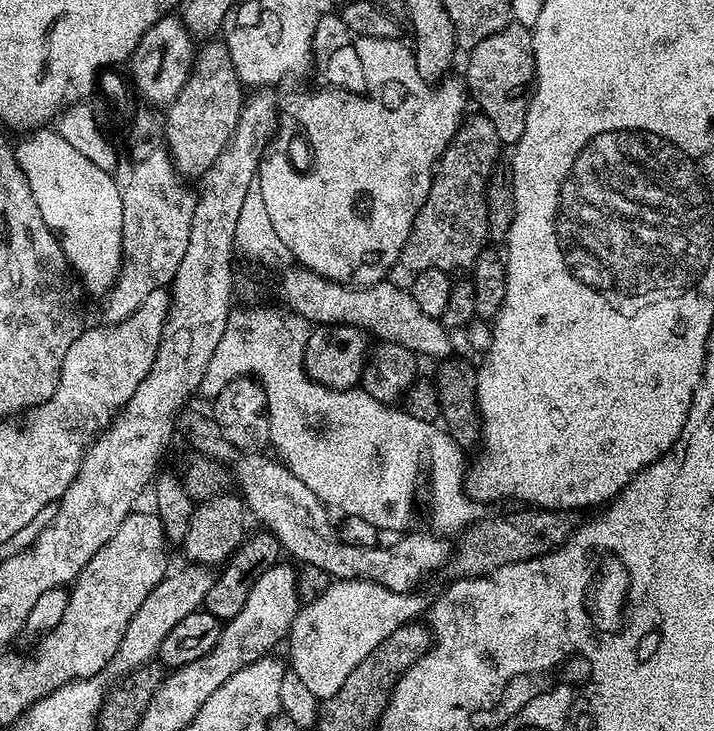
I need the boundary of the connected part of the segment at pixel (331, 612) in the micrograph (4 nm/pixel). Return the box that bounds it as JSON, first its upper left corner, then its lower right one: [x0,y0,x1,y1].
[286,579,437,702]

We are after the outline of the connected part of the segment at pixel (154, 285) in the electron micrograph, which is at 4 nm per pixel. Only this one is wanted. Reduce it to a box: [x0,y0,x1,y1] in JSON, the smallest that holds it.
[103,147,197,325]

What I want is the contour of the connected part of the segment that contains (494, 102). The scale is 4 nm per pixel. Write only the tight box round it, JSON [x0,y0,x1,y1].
[466,22,536,146]

